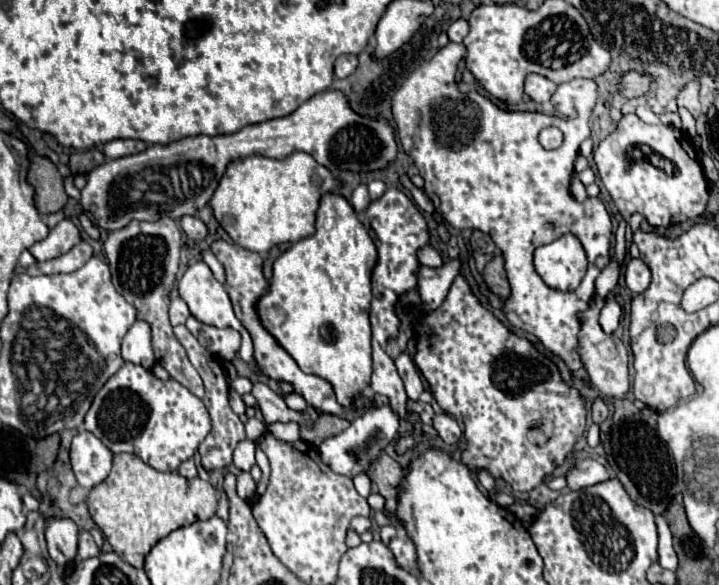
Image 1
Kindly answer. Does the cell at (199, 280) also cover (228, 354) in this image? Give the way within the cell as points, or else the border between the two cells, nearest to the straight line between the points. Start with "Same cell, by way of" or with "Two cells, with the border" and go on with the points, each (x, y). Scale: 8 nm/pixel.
Two cells, with the border (191, 316), (201, 321), (201, 323), (205, 323), (205, 325), (212, 325), (213, 327), (218, 328), (231, 328), (232, 330), (238, 331)

